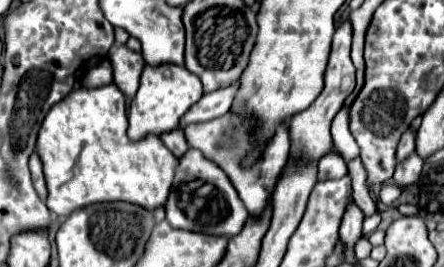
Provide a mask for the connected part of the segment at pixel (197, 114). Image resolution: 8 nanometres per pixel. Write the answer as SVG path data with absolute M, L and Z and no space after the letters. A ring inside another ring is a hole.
M235 81L229 87L217 89L213 93L205 93L191 109L189 113L185 113L185 117L181 119L181 129L185 129L185 125L189 123L201 123L201 121L211 121L215 117L225 115L225 111L231 109L231 103L235 99L235 93L239 89L239 81Z

